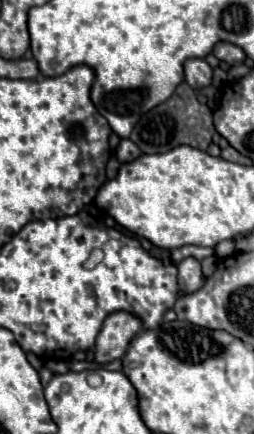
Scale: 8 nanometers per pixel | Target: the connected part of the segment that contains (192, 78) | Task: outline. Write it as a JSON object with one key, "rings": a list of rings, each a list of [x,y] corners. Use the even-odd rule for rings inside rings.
{"rings":[[[190,58],[190,60],[186,60],[184,62],[184,72],[186,72],[186,82],[192,88],[204,88],[212,80],[212,68],[202,58]]]}

